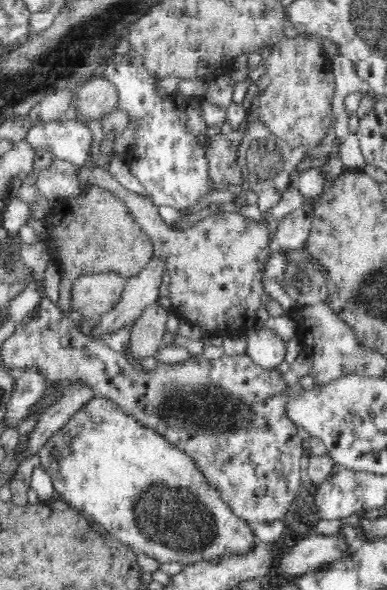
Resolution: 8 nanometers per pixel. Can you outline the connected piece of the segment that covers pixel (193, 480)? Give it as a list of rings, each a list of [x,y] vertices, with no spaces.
[[[95,396],[92,400],[85,402],[63,427],[51,434],[34,454],[37,456],[38,468],[50,477],[55,496],[63,496],[63,499],[72,504],[87,518],[104,526],[113,537],[121,540],[123,544],[132,547],[136,552],[142,552],[149,557],[155,558],[158,563],[180,563],[182,566],[196,564],[196,562],[212,562],[228,554],[246,554],[252,550],[256,541],[252,535],[251,528],[244,520],[233,514],[231,508],[222,500],[217,491],[207,481],[207,478],[198,470],[195,462],[184,454],[179,448],[172,446],[162,435],[155,430],[146,428],[134,417],[126,414],[117,404],[106,397]]]

